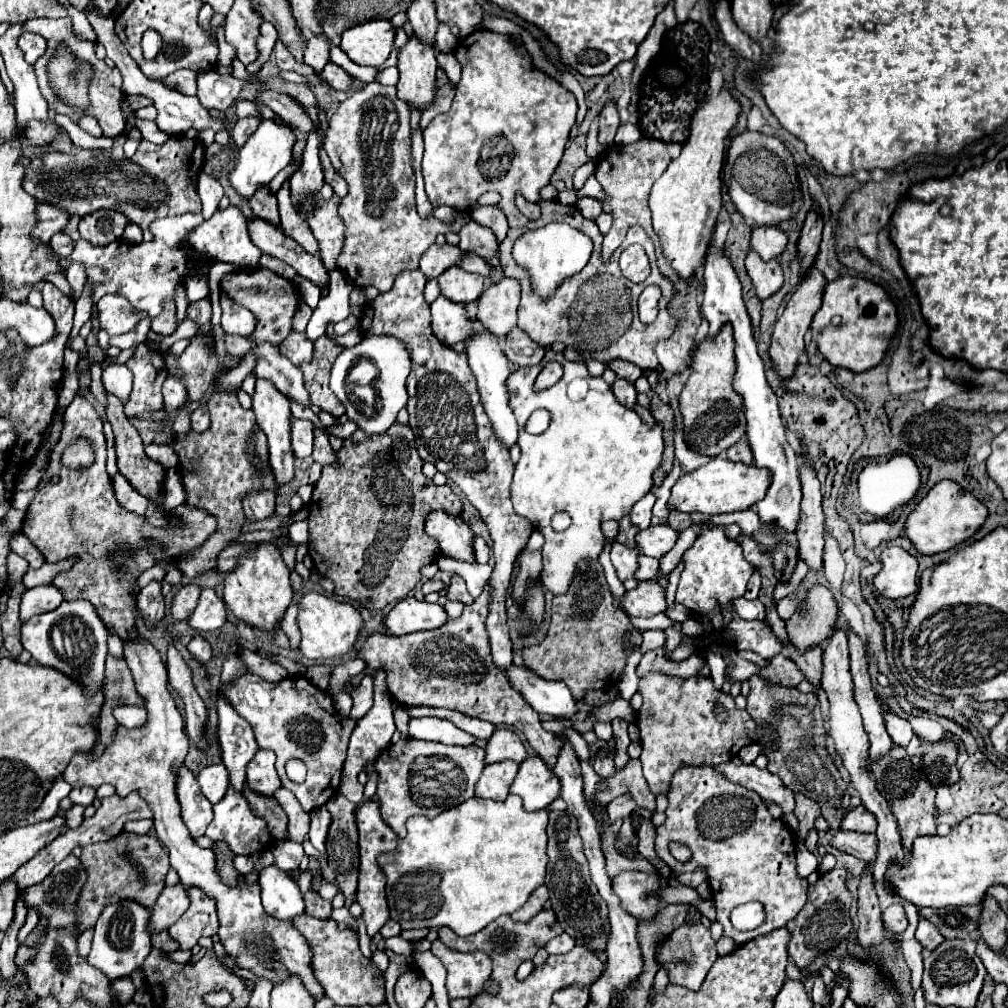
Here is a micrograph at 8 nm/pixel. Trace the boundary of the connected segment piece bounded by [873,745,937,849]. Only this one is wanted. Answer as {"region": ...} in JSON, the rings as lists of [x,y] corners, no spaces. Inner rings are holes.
{"region":[[[895,745],[893,753],[885,757],[885,761],[877,761],[877,765],[873,765],[873,779],[883,797],[891,803],[891,811],[899,823],[905,849],[911,849],[913,841],[921,835],[937,835],[935,789],[929,785],[923,773],[923,763],[917,757],[911,757],[905,749]]]}

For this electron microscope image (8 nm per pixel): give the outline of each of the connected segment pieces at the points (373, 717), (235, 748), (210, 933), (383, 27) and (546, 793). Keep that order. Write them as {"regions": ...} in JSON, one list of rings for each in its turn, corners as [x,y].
{"regions":[[[[375,669],[371,673],[371,679],[373,679],[373,707],[367,711],[365,717],[361,717],[351,733],[351,741],[349,741],[349,751],[347,751],[347,759],[345,759],[345,765],[343,765],[343,777],[341,777],[341,785],[339,785],[339,791],[353,803],[359,803],[363,799],[363,785],[357,781],[357,775],[359,771],[363,769],[363,765],[369,761],[369,759],[377,759],[385,747],[389,745],[391,741],[391,735],[395,733],[395,723],[393,723],[393,709],[391,709],[391,695],[389,695],[389,689],[387,689],[387,681],[385,681],[385,669]]],[[[217,699],[217,713],[219,713],[219,741],[223,749],[223,763],[229,771],[231,787],[237,793],[245,789],[245,769],[249,761],[259,751],[251,725],[231,709],[225,699]]],[[[185,887],[191,901],[189,909],[169,927],[169,935],[179,943],[181,951],[191,951],[201,937],[215,937],[219,929],[217,901],[199,887]]],[[[367,21],[341,35],[341,49],[357,65],[379,67],[387,61],[395,41],[395,27],[391,21]]],[[[529,757],[519,765],[511,793],[523,799],[527,811],[547,809],[559,797],[561,783],[541,757]]]]}

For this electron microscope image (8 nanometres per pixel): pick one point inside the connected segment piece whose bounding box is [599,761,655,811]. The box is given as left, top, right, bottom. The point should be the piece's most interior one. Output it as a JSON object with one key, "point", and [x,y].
{"point":[630,780]}

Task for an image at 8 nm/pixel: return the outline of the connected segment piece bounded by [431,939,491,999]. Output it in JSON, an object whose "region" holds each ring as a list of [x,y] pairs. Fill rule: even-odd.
{"region":[[[439,939],[431,943],[431,953],[447,969],[447,993],[449,999],[475,997],[483,991],[485,981],[491,975],[491,961],[485,953],[457,953],[445,947]]]}

